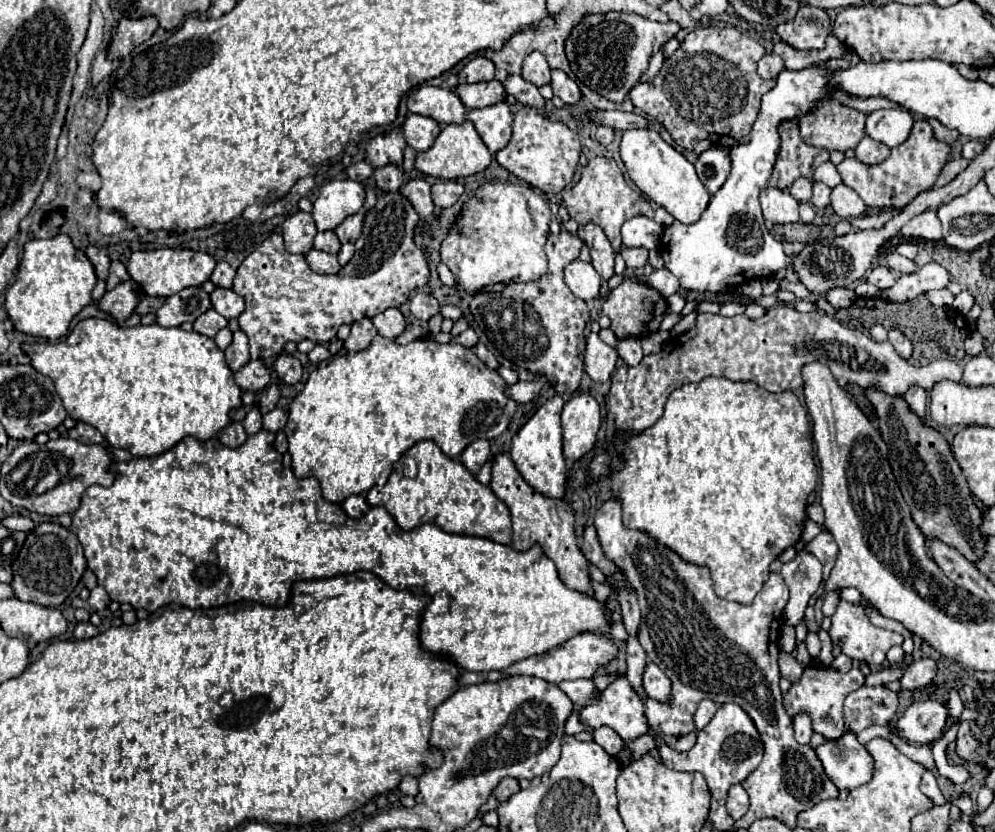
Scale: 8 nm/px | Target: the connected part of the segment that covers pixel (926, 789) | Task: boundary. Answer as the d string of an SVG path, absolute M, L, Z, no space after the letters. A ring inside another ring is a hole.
M926 772L924 782L922 782L922 792L924 792L934 804L944 804L944 802L946 802L944 796L942 796L942 792L940 792L940 788L938 788L938 784L936 784L936 778L934 778L932 772Z

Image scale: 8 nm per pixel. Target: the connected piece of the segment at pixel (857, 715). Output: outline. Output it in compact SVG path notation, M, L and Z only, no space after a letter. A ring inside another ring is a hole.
M862 686L844 700L844 722L850 732L872 724L888 724L898 710L898 694L886 686Z

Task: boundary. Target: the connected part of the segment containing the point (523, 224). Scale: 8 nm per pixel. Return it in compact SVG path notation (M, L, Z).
M490 182L476 190L476 194L462 206L460 216L450 228L448 236L442 242L442 262L458 276L460 288L468 294L476 294L484 286L498 282L532 282L538 280L546 270L544 244L550 234L552 212L550 206L528 186L510 184L510 182Z

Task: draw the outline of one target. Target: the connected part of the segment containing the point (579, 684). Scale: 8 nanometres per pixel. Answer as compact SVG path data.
M590 678L588 680L564 680L558 686L570 696L570 700L578 708L584 708L592 702L598 702L598 698L600 698L600 692L596 690L596 686Z

